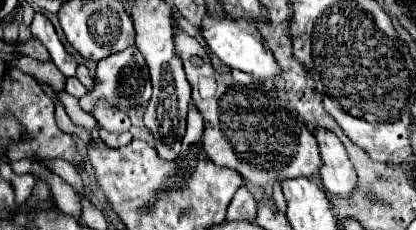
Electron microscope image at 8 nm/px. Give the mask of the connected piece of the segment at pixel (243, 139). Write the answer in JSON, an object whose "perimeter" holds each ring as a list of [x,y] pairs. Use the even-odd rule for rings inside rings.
{"perimeter":[[[174,26],[174,42],[192,86],[192,102],[206,120],[204,150],[214,164],[234,168],[252,188],[266,188],[272,180],[282,182],[300,176],[318,180],[322,160],[316,138],[300,120],[290,102],[280,96],[270,82],[254,80],[254,76],[238,70],[216,72],[208,62],[208,54],[202,44],[184,34],[178,26]],[[204,72],[212,72],[216,80],[216,94],[212,98],[202,98],[198,92],[198,76]]]}

